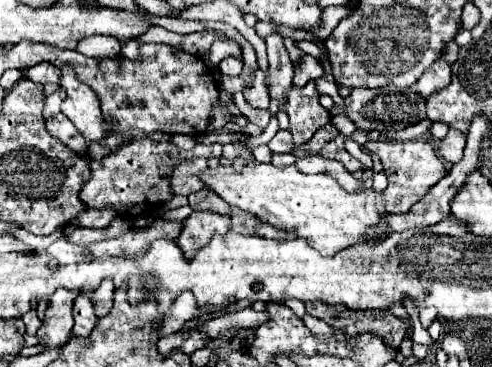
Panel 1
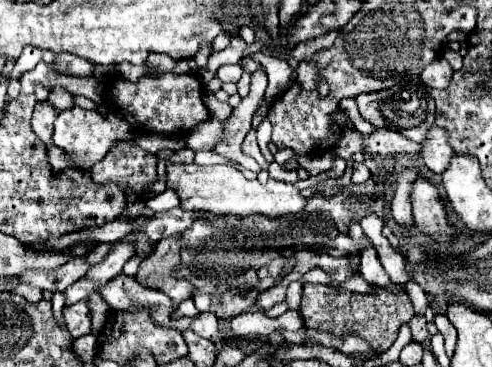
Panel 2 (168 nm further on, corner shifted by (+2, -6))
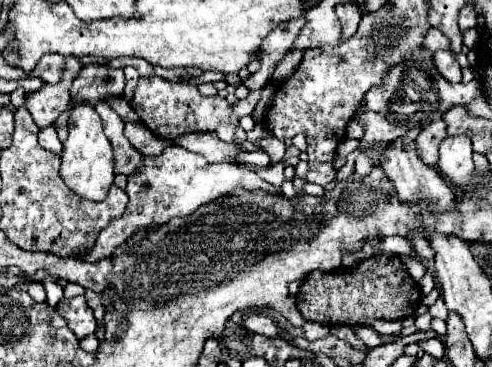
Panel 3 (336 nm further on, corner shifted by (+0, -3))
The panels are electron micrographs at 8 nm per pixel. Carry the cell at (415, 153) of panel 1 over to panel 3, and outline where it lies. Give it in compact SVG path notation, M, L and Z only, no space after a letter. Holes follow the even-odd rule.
M398 255L398 257L407 265L410 277L418 283L426 274L427 269L418 259L412 259L405 255Z

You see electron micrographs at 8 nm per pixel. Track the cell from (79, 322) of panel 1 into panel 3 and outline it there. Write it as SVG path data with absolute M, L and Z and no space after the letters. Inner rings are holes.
M76 296L76 298L62 298L56 306L58 314L66 320L68 328L78 336L78 338L84 338L92 332L96 332L98 324L96 324L96 318L90 310L90 306L86 304L86 298L84 296Z

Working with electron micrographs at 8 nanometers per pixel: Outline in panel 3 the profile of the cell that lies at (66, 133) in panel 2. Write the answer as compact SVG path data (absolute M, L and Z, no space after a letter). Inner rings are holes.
M78 104L70 110L70 134L62 150L60 176L64 184L82 198L104 200L110 184L114 182L114 156L112 144L104 136L104 122L92 104Z

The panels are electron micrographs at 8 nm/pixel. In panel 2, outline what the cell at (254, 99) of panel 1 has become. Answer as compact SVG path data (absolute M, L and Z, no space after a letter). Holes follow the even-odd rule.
M206 89L206 93L204 93L204 103L206 103L206 107L210 109L210 113L212 113L214 117L218 117L218 119L226 119L226 117L230 117L230 113L232 113L232 107L230 107L228 103L218 101L210 89Z

